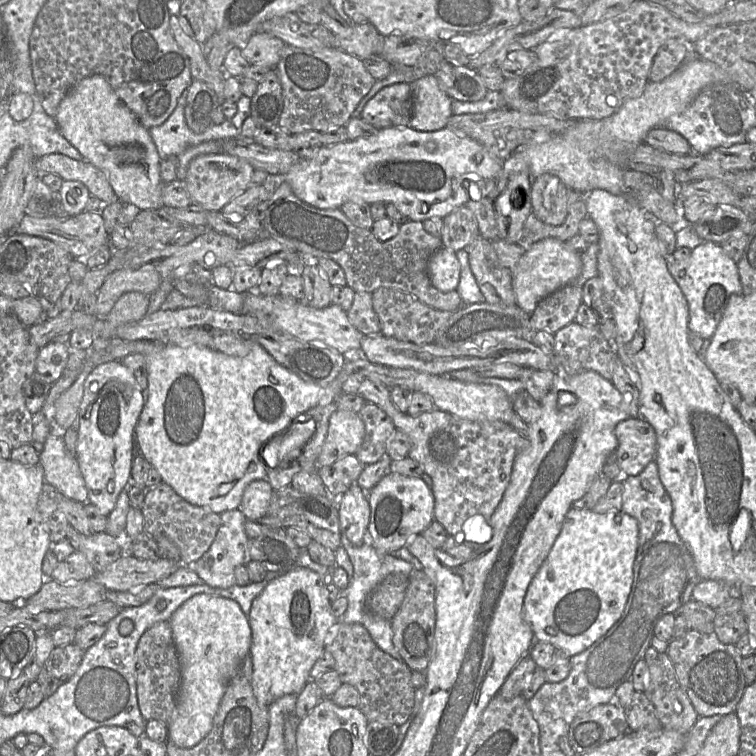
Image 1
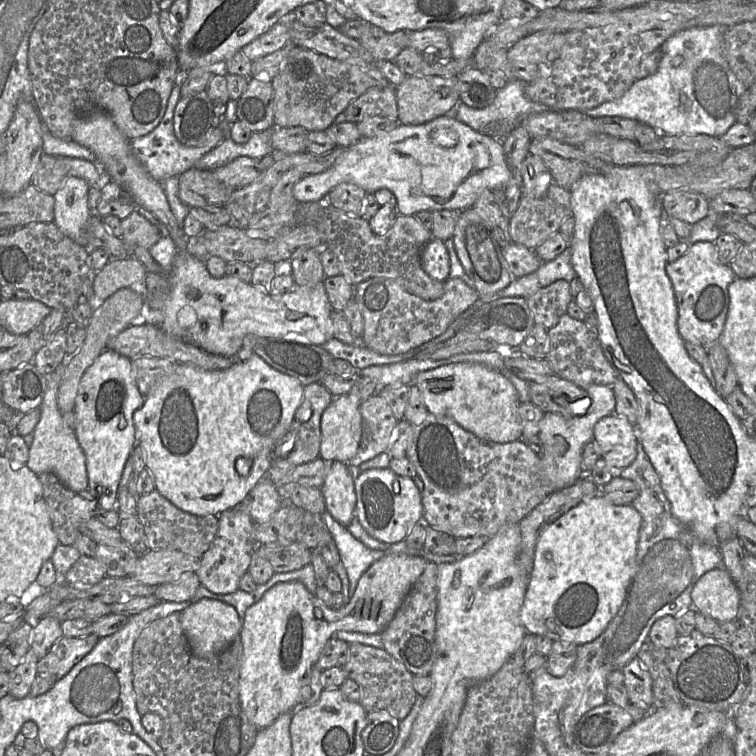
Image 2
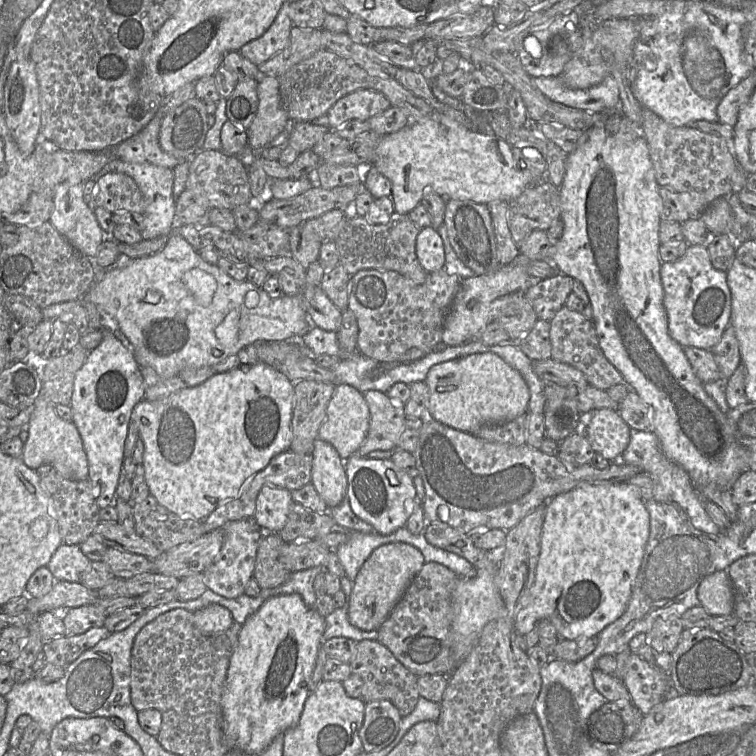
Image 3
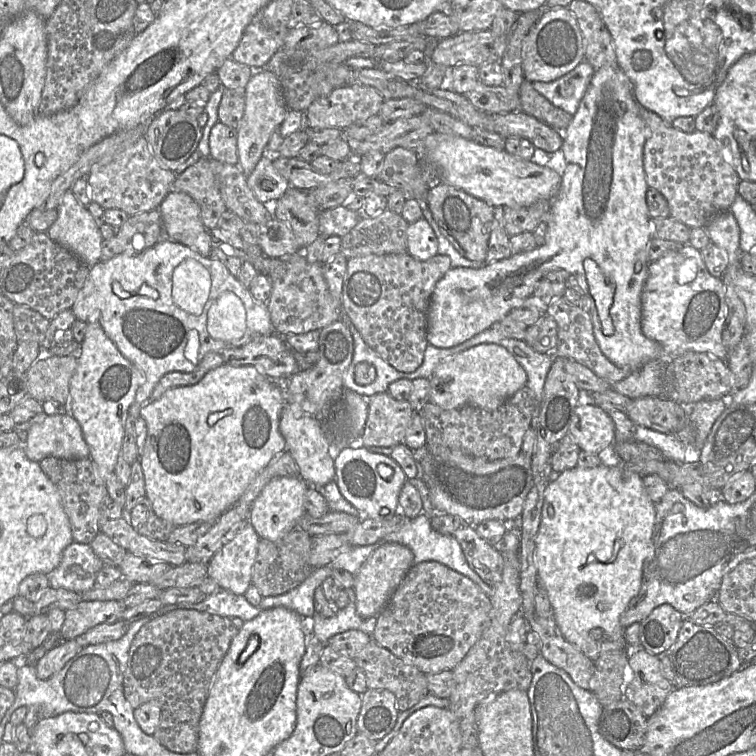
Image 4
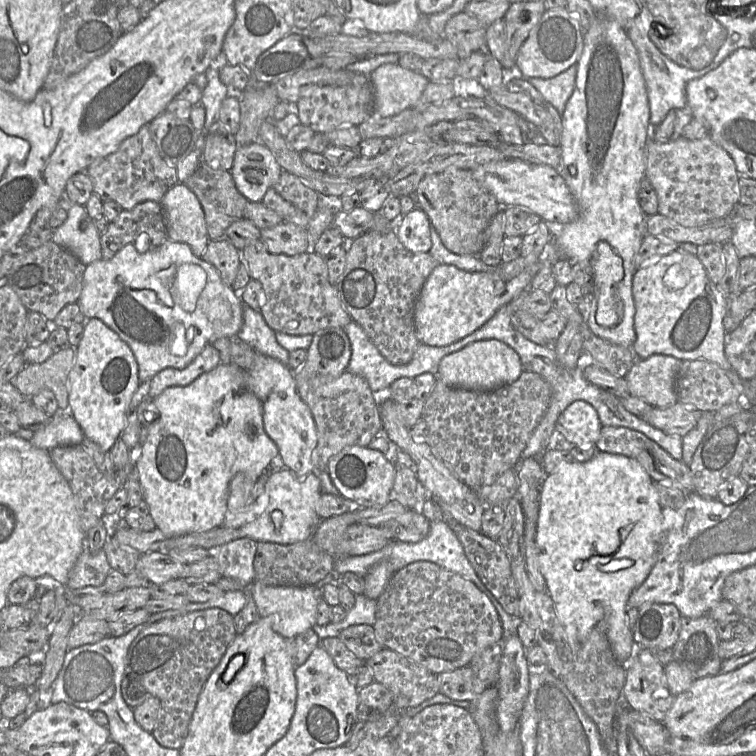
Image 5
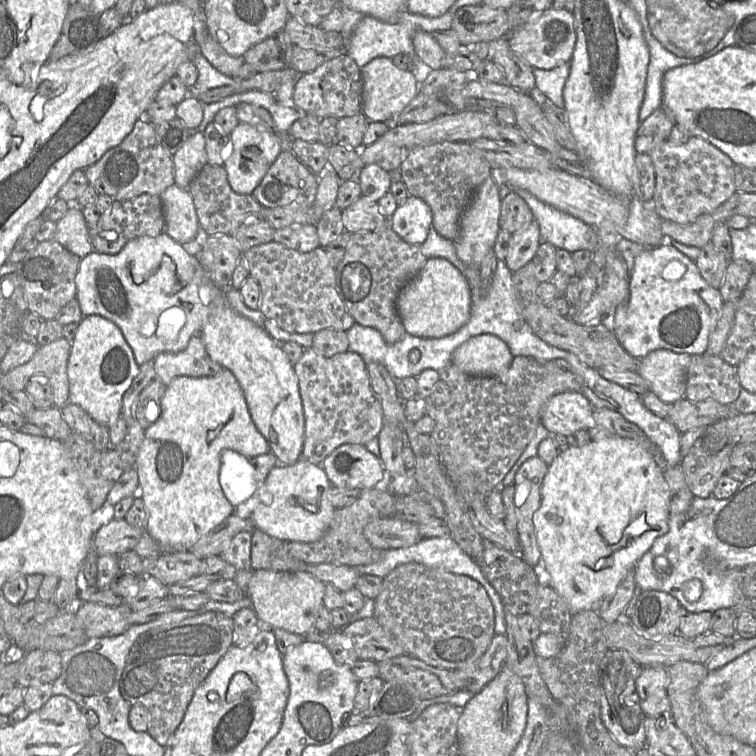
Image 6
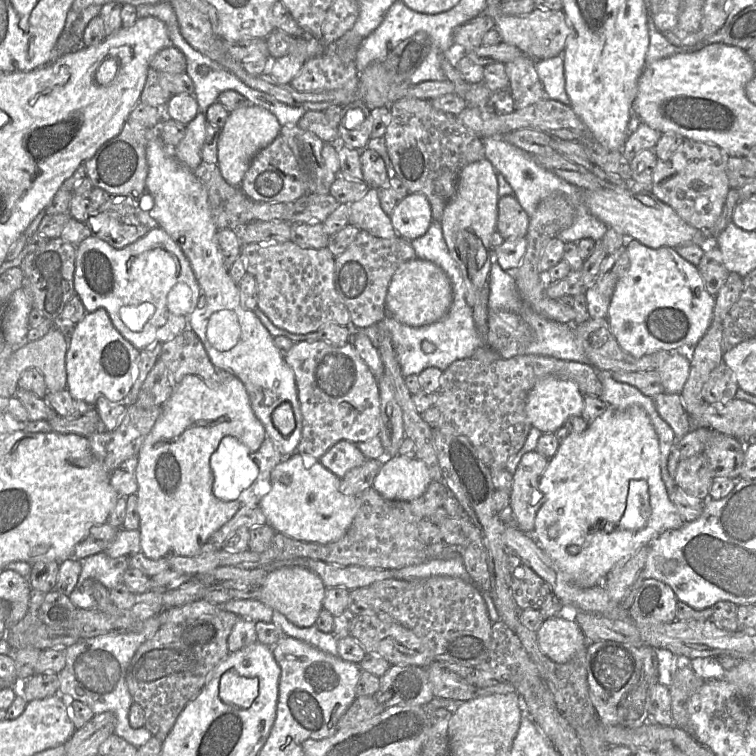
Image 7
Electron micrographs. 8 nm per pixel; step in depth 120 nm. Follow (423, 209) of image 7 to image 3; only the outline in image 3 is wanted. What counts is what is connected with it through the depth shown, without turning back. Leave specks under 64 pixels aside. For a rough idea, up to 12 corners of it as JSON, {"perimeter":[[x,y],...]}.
{"perimeter":[[432,226],[420,229],[416,256],[427,273],[444,267],[444,245]]}

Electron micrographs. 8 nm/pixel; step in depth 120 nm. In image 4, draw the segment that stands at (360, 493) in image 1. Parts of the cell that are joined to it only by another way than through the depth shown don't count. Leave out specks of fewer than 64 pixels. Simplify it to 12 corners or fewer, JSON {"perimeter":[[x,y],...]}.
{"perimeter":[[286,403],[279,431],[299,477],[335,479],[335,455],[316,417]]}

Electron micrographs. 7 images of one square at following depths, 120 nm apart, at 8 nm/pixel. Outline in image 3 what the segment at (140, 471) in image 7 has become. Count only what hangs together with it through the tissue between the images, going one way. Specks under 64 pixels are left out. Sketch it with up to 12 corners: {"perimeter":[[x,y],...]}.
{"perimeter":[[263,363],[132,411],[150,495],[203,521],[289,450]]}

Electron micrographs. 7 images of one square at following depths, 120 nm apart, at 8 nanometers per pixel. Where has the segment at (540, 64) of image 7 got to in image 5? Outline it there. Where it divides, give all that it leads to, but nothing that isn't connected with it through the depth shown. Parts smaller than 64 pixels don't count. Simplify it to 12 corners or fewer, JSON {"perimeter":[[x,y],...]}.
{"perimeter":[[577,65],[528,80],[560,114],[575,88]]}

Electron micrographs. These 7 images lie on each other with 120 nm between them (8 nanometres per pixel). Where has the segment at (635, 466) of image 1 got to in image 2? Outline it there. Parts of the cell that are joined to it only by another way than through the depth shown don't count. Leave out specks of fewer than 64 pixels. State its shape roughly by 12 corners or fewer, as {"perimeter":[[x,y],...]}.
{"perimeter":[[613,413],[601,418],[593,441],[610,468],[637,457],[638,432]]}

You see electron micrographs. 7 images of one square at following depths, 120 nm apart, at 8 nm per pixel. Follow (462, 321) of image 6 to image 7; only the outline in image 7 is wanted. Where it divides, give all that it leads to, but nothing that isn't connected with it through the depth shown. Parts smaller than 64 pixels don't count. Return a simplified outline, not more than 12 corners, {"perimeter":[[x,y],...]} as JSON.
{"perimeter":[[433,262],[401,264],[386,311],[420,327],[441,320],[451,282]]}

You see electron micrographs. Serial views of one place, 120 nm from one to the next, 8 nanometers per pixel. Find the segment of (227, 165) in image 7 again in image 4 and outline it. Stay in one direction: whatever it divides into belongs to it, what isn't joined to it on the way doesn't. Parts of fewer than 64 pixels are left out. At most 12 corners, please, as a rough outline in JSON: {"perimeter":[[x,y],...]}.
{"perimeter":[[265,154],[247,176],[256,199],[270,207],[290,187]]}

